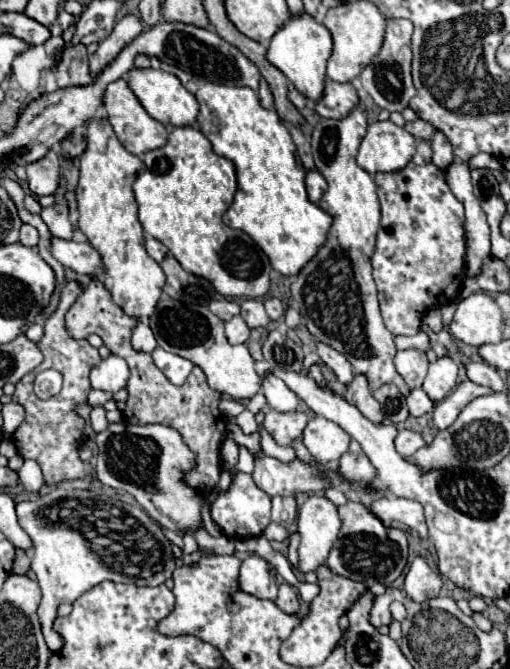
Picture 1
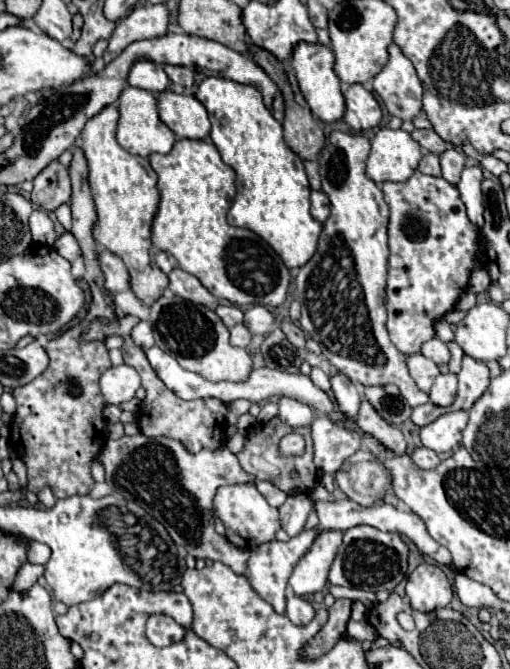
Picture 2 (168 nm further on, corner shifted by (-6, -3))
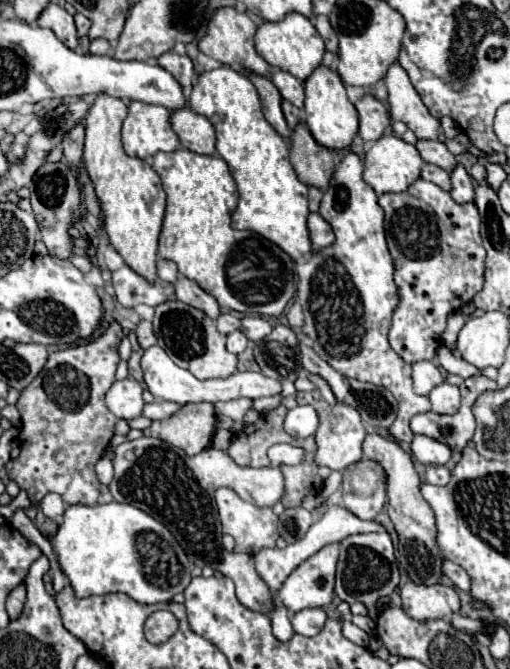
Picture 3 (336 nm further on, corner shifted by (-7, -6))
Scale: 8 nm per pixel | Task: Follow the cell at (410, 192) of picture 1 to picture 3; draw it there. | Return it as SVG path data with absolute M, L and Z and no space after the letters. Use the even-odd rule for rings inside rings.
M418 178L404 192L388 192L380 196L380 206L386 212L384 228L390 254L394 258L394 282L398 286L400 302L392 314L390 324L390 346L408 364L418 360L434 360L436 348L442 344L440 334L446 328L448 316L460 306L468 304L484 284L484 258L486 250L480 240L480 218L474 204L458 204L450 192L442 190L434 182Z

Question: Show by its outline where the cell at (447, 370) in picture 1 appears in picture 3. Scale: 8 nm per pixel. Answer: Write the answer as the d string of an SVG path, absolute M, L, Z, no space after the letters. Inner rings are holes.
M442 382L430 392L430 402L432 410L438 414L454 414L460 406L460 390L458 386L452 386L448 382Z

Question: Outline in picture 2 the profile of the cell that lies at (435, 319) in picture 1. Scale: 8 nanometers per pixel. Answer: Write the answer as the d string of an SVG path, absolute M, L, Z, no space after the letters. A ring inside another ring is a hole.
M441 319L441 321L435 323L435 331L437 331L437 337L439 337L443 343L453 341L453 329L451 329L451 325L449 325L445 319Z

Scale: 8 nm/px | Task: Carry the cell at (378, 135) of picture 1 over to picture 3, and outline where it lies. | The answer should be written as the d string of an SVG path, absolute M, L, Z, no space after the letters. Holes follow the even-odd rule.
M386 134L376 140L370 152L366 152L364 156L364 180L374 188L376 194L404 192L416 178L420 178L422 164L422 156L418 154L418 148L414 144L408 144L394 134Z

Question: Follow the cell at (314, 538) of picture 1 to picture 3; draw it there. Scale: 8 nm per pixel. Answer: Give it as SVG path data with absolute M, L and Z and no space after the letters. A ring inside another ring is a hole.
M328 544L304 560L278 590L276 600L288 610L322 608L334 596L334 572L338 562L338 544Z

